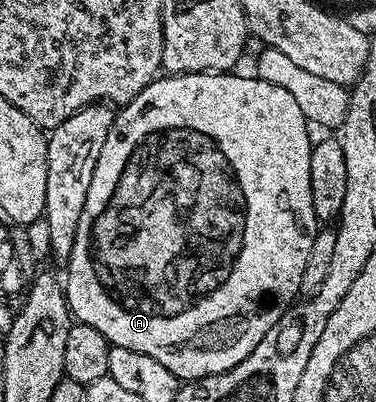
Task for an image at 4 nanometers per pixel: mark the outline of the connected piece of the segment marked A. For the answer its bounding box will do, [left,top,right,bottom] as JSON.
[63,71,319,383]

